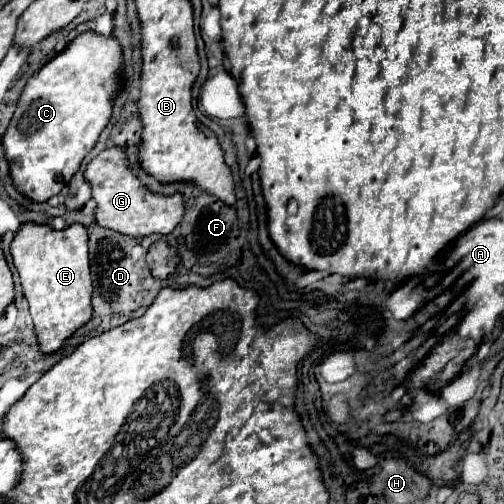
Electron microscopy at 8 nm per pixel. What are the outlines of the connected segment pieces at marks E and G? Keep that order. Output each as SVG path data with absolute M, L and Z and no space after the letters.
M24 222L10 244L10 254L20 274L24 296L30 304L40 350L52 354L60 350L62 342L92 316L92 278L86 228L78 222L64 230L56 230L48 224Z
M112 146L108 150L102 150L84 172L86 180L92 184L92 198L96 200L96 222L110 230L120 230L120 234L132 234L148 236L152 232L158 234L170 234L174 226L182 220L184 214L184 196L182 194L156 194L148 192L148 188L140 182L140 178L132 172L126 156L126 148Z

